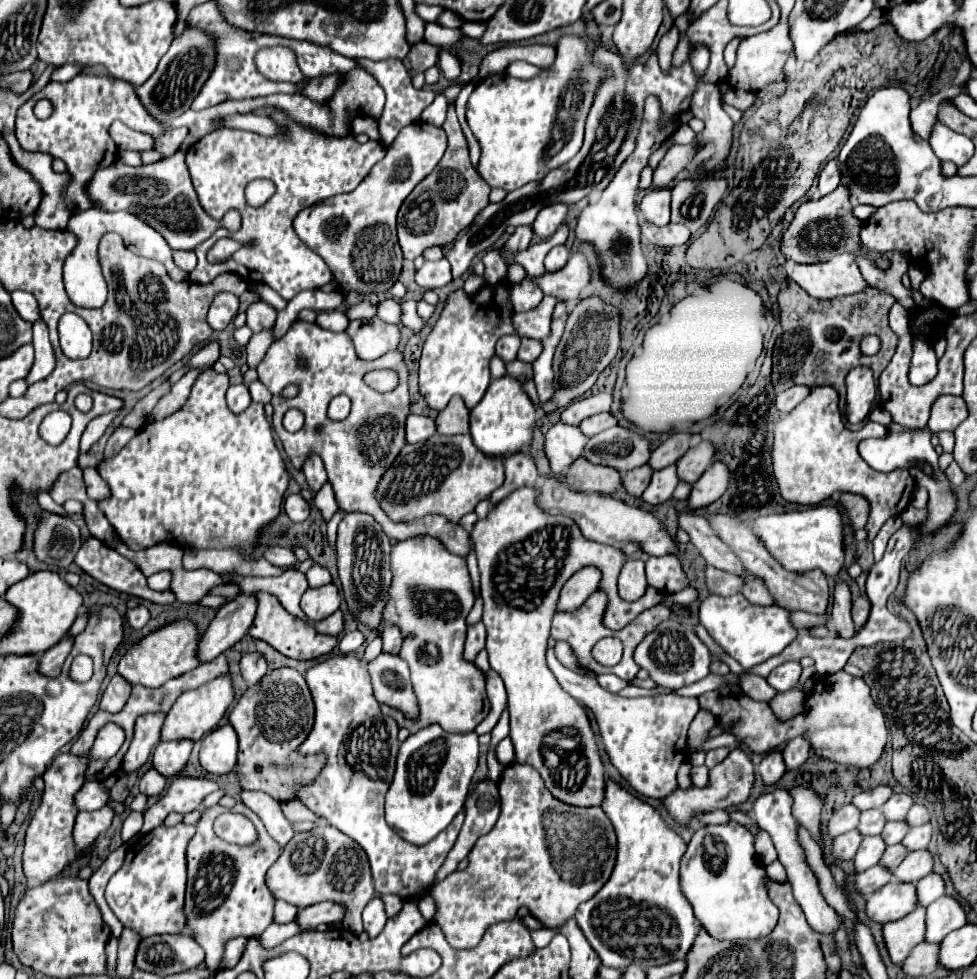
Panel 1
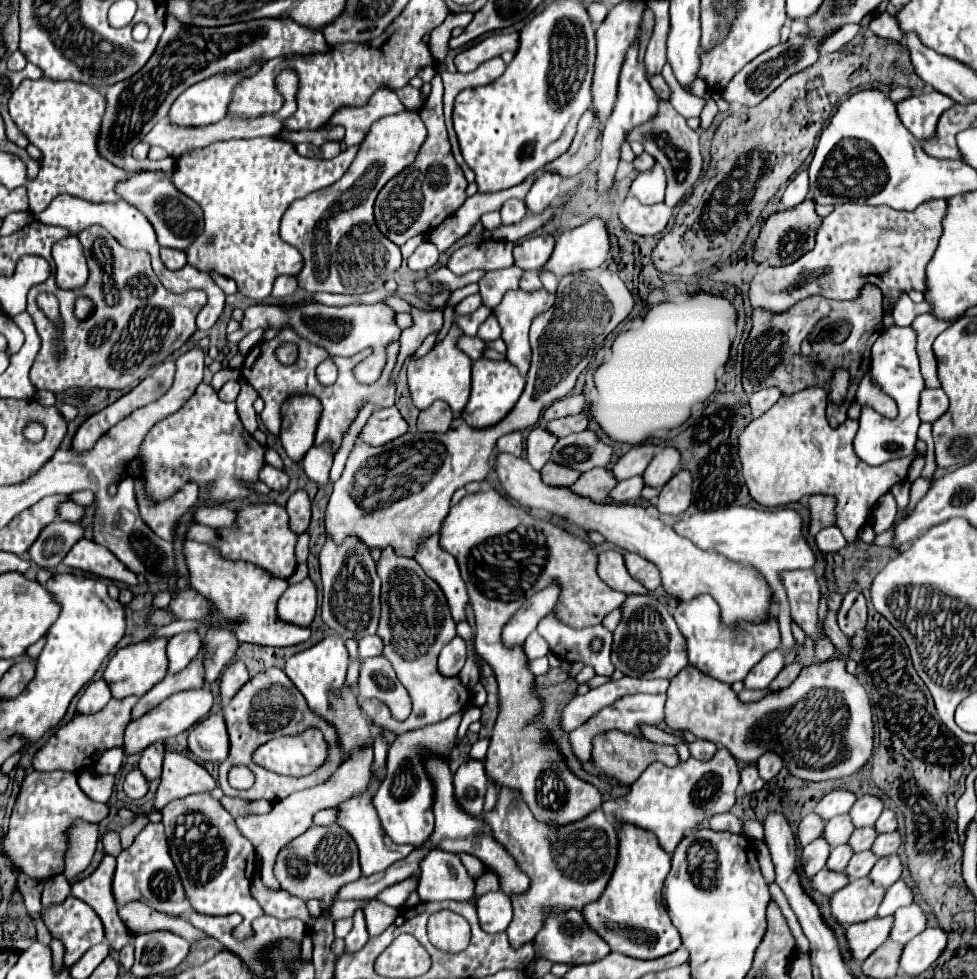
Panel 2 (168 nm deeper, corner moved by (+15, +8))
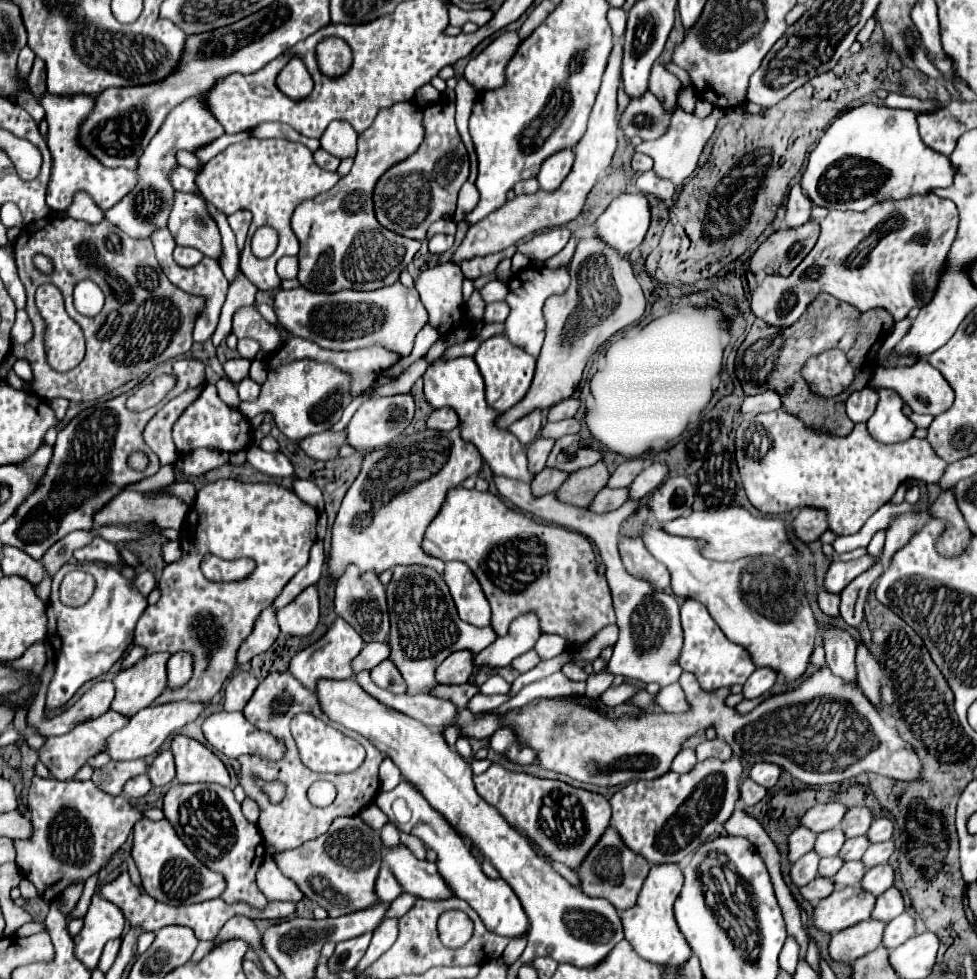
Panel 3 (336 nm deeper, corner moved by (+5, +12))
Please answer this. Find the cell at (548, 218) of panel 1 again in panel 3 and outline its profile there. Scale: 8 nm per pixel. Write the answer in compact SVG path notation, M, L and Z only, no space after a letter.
M573 150L557 152L555 156L549 156L541 164L541 170L539 170L539 176L537 176L539 188L545 190L545 192L555 192L561 186L561 182L565 180L565 176L571 172L573 160L575 160Z

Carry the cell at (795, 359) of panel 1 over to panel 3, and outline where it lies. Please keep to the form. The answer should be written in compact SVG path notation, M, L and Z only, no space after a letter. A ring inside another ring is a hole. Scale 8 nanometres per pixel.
M819 294L813 304L805 310L805 314L789 328L773 328L763 320L755 320L745 342L741 344L735 360L737 376L743 384L745 394L759 394L765 390L775 390L781 394L783 408L795 416L799 416L807 426L823 428L823 432L833 432L839 436L847 436L853 428L853 422L845 414L845 400L851 392L861 390L869 384L877 370L877 352L893 330L893 318L885 308L873 308L867 312L859 312L847 302L833 298L831 294ZM829 348L841 348L849 362L855 368L855 380L843 394L835 398L823 398L811 392L805 382L801 368L809 356L821 354Z

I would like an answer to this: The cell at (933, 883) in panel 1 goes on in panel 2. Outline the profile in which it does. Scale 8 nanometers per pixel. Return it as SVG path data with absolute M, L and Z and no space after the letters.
M897 880L893 886L889 886L889 888L885 890L885 898L883 898L881 906L879 906L877 916L891 916L897 908L909 906L911 900L913 900L911 890L905 886L903 880Z

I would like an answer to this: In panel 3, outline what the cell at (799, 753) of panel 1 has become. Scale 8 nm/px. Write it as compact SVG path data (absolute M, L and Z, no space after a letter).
M757 762L749 776L757 782L757 784L763 784L765 788L773 788L781 776L781 766L773 764L773 762Z

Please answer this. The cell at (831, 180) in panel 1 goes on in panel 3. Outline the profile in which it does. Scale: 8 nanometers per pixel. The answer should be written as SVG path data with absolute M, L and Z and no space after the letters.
M795 184L787 198L787 214L785 214L783 226L795 228L805 224L811 216L811 208L813 208L813 202L809 202L809 196L801 188L801 184Z

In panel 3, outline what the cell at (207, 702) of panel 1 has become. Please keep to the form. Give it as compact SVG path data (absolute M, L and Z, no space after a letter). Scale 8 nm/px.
M219 696L211 698L209 702L169 702L169 704L161 704L161 706L147 706L143 710L139 710L135 716L131 716L129 724L125 728L121 728L119 732L115 732L109 740L107 752L113 760L137 760L137 758L147 758L151 754L155 754L163 740L167 740L171 734L175 734L177 730L181 730L183 726L187 726L189 722L197 720L201 716L201 712L209 706L209 704L217 704Z

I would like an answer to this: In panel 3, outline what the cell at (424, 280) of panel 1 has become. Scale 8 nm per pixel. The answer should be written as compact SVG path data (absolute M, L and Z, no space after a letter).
M437 234L429 240L429 252L431 254L441 254L445 250L449 250L453 246L453 236L445 236L445 234Z

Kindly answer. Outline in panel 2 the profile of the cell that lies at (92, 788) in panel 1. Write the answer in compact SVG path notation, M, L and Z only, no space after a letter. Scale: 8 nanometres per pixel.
M81 772L79 776L79 786L81 790L95 802L107 802L113 786L115 786L115 776L111 774L95 774L95 772Z

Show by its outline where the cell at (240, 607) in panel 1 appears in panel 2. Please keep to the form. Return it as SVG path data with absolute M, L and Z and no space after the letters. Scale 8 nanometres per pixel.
M183 632L173 636L167 644L167 660L169 660L167 672L169 674L181 672L197 656L199 648L201 648L199 632Z

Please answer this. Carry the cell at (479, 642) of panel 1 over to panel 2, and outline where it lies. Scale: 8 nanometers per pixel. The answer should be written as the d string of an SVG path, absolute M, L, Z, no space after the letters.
M453 638L453 642L449 642L441 654L439 654L439 672L443 676L457 676L463 668L467 660L467 650L465 650L465 640L463 638Z

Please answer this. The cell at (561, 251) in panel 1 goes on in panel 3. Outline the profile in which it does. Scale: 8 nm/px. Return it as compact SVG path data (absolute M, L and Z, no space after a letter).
M559 226L559 228L535 234L531 240L519 246L519 252L523 252L533 262L545 262L547 258L561 252L563 246L569 242L569 238L571 238L571 232L565 226Z

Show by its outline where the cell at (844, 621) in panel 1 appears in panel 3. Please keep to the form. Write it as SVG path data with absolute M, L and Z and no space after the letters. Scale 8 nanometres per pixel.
M865 642L857 644L857 654L855 654L855 666L857 666L857 682L863 694L879 708L881 698L879 698L879 686L881 686L881 670L877 660L873 658L871 650L867 648Z

